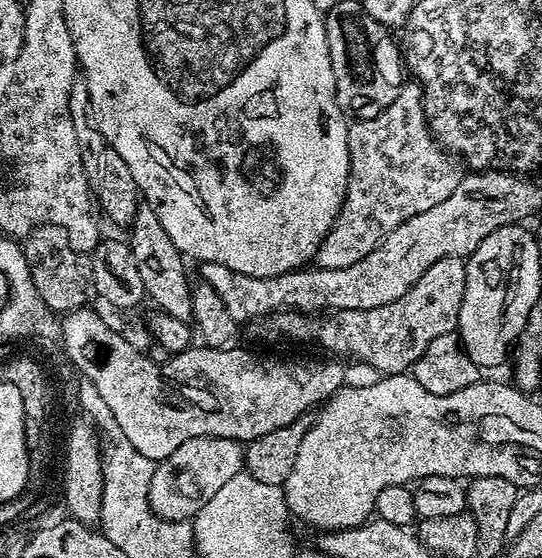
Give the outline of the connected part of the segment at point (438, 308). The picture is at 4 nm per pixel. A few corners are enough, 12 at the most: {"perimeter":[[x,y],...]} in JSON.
{"perimeter":[[466,260],[432,262],[396,302],[330,312],[318,340],[406,374],[454,332]]}

